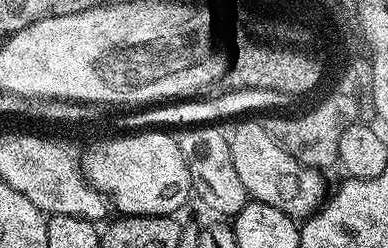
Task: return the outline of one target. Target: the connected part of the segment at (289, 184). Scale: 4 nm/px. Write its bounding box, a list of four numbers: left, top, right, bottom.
[229,118,329,218]

